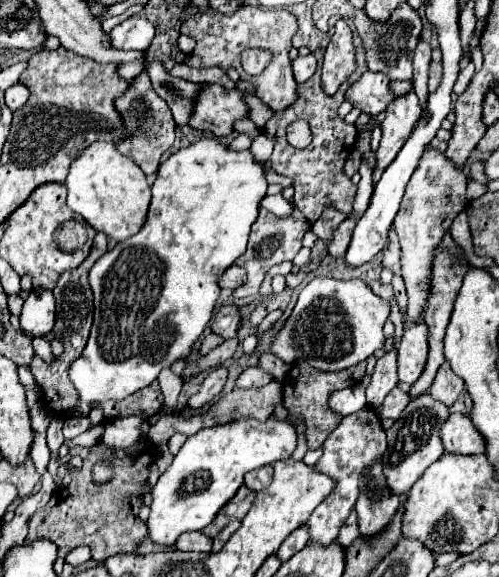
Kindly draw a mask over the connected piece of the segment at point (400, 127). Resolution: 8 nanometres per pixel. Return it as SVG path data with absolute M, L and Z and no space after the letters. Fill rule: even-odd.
M414 92L406 96L398 96L392 104L386 108L386 118L382 122L382 140L380 148L376 150L376 166L372 174L372 184L378 182L382 172L390 166L390 162L396 158L404 142L408 140L414 124L418 122L422 114L422 106L418 102L418 96Z

